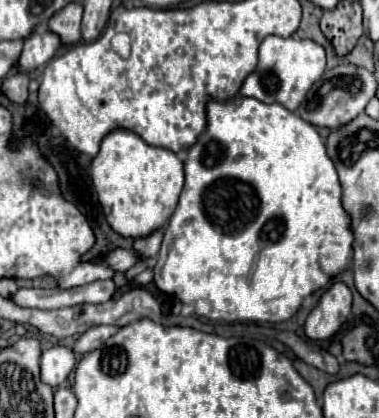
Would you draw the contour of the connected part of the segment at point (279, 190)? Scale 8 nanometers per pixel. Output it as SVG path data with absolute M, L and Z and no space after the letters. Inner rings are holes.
M240 98L238 102L208 100L206 130L190 148L188 158L184 160L184 174L186 174L186 182L180 194L180 200L164 232L164 240L156 258L154 282L162 292L178 298L182 304L194 304L194 312L198 316L204 316L214 322L284 322L298 312L306 296L326 286L328 280L332 280L336 274L344 272L350 266L352 232L348 232L348 214L344 212L340 204L342 188L340 188L338 172L332 160L328 160L324 140L314 130L314 126L308 124L306 120L300 120L300 116L296 116L294 112L288 112L284 106L276 102L264 104L256 98Z

